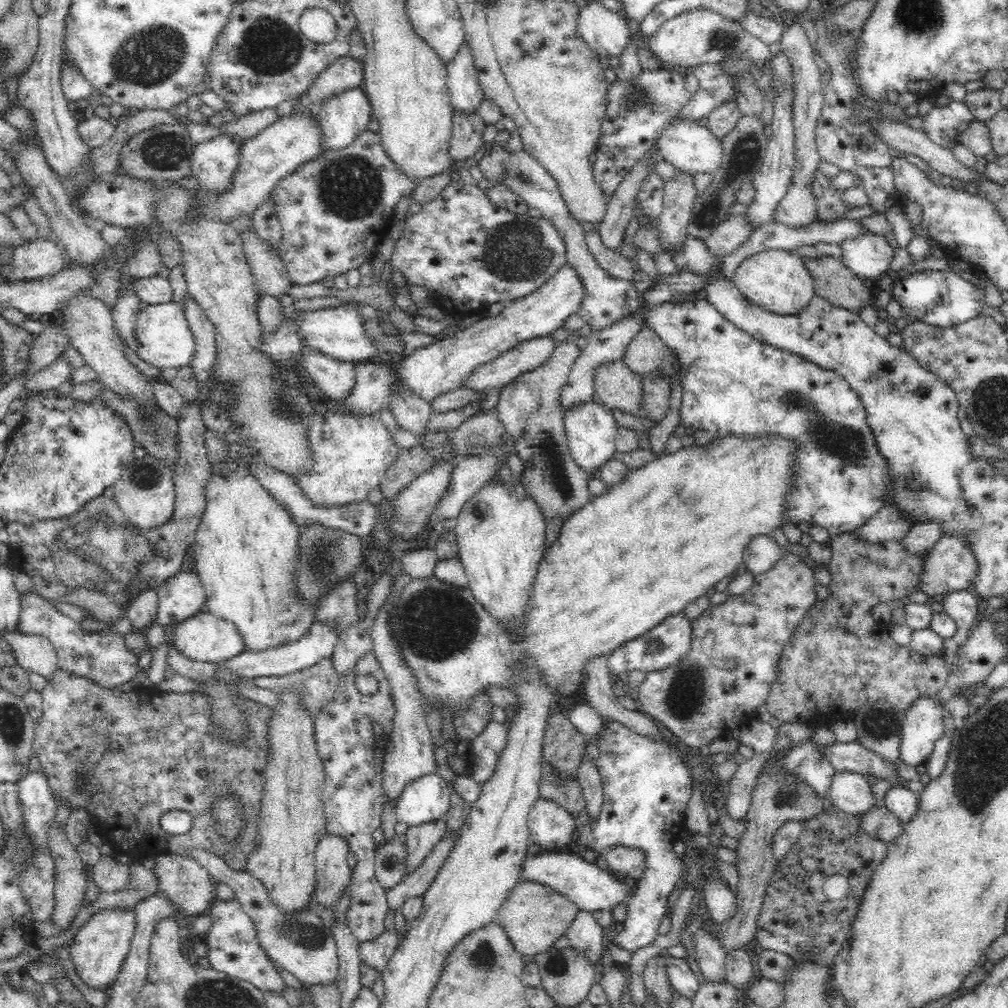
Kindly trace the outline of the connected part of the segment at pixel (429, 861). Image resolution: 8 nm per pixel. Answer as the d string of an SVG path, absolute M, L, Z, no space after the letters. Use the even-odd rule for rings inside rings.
M456 832L454 837L441 839L412 873L406 874L400 883L385 892L388 910L396 912L408 898L424 895L437 876L441 865L446 861L447 855L452 851L458 836Z

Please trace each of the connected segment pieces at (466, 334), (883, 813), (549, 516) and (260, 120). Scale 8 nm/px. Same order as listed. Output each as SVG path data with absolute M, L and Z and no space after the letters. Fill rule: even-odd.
M566 263L533 293L507 302L497 316L483 315L479 321L450 335L450 338L445 337L434 344L414 350L409 356L402 356L400 363L387 363L387 360L356 363L352 390L348 390L349 394L344 399L334 400L334 403L342 409L337 410L337 413L341 418L379 416L380 412L390 410L395 390L400 385L402 387L406 385L411 394L431 404L440 397L440 394L464 387L472 372L476 372L476 368L488 364L522 342L553 334L563 327L564 320L578 312L582 298L584 298L584 285L574 267Z
M878 805L870 808L865 814L857 815L862 831L871 838L879 839L884 843L891 842L898 837L904 824L900 823L886 807Z
M572 331L570 339L566 343L557 346L552 352L551 358L531 372L522 374L516 378L516 381L500 386L498 390L498 399L494 411L499 415L504 430L511 435L516 456L524 463L524 471L518 477L521 486L524 487L526 495L540 507L540 513L546 522L557 518L564 522L569 516L572 516L579 508L586 506L592 499L588 491L588 481L590 475L582 468L578 467L567 445L567 436L565 433L565 422L562 409L562 387L568 382L568 374L572 366L576 363L578 356L582 352L579 348L578 331Z
M264 109L246 116L238 117L236 120L222 122L214 127L221 130L222 135L228 138L238 137L242 143L250 138L254 138L279 119L275 109Z

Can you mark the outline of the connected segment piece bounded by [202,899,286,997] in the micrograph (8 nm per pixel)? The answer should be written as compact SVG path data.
M236 900L214 901L208 908L211 927L203 934L203 939L208 947L208 961L210 967L230 977L239 978L256 986L263 993L270 991L276 995L282 995L286 984L280 976L280 972L266 957L256 941L256 929L252 919L242 910Z

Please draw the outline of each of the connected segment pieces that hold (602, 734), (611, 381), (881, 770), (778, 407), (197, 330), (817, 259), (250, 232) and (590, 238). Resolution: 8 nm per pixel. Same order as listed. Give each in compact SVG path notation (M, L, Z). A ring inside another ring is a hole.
M603 716L602 726L596 738L587 740L584 736L582 756L598 769L604 800L600 818L584 826L578 834L578 842L580 845L589 847L596 854L604 854L612 850L612 846L618 846L640 850L645 855L645 872L638 882L634 896L627 900L627 915L623 920L623 930L617 932L612 943L629 951L630 954L653 944L658 926L666 916L666 901L683 877L683 860L676 855L676 842L682 838L681 829L685 825L685 810L690 800L693 777L679 747L682 747L679 743L670 743L663 738L659 740L659 738L650 738L647 734L638 734L635 730L620 724L616 719L603 718Z
M620 360L618 362L612 362L612 364L608 364L608 366L602 366L602 368L596 372L594 390L600 403L604 404L604 406L610 410L620 411L620 413L624 413L624 415L631 415L642 424L644 432L649 432L653 428L658 427L664 417L660 420L655 420L656 418L648 415L646 405L644 405L644 398L646 398L644 381L640 375L632 372L632 370L626 367L626 364Z
M857 740L847 743L833 743L820 746L820 751L826 755L834 772L850 770L863 775L876 776L878 780L896 780L894 763L884 761L880 755L868 750Z
M690 297L683 305L675 305L674 302L659 304L645 312L646 318L643 326L652 329L656 335L668 346L674 348L679 357L680 379L682 379L683 394L682 406L680 408L680 423L685 427L707 430L713 437L722 438L726 434L737 434L738 436L787 436L797 444L796 482L791 488L789 495L785 498L787 511L785 522L810 522L826 528L830 537L849 533L862 526L873 514L884 507L884 498L890 498L888 487L892 480L889 478L887 463L878 451L878 445L874 441L872 429L866 423L866 414L861 399L846 380L842 379L835 371L820 368L809 362L804 357L794 354L785 349L778 349L755 340L752 335L744 333L744 330L734 326L720 311L708 300Z
M186 293L182 298L182 306L185 317L189 322L192 335L196 339L196 358L192 360L192 371L196 375L196 381L200 383L200 388L210 377L209 371L212 369L213 359L217 352L215 335L217 334L210 323L210 319L204 309Z
M802 256L804 267L814 280L815 295L834 306L857 312L860 306L870 304L870 291L840 259L830 256Z
M253 226L242 230L239 235L259 290L277 299L284 296L293 284L288 281L284 261L276 246L272 248L271 244L260 238Z
M586 226L584 230L584 243L590 249L596 262L604 270L607 270L608 274L623 281L634 282L635 271L632 267L632 259L620 255L616 250L604 247L600 233L597 230Z

